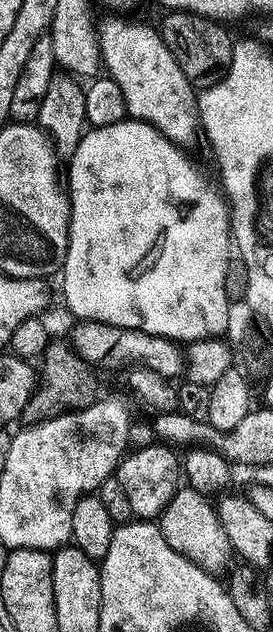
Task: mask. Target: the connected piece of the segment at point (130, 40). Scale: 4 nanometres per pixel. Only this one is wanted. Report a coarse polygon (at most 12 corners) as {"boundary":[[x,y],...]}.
{"boundary":[[99,27],[128,118],[177,146],[202,130],[197,87],[159,29]]}

